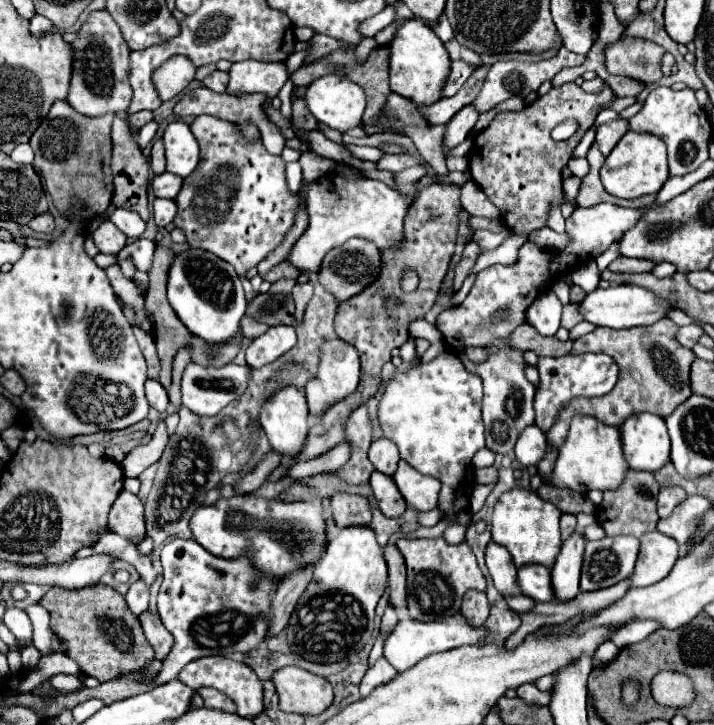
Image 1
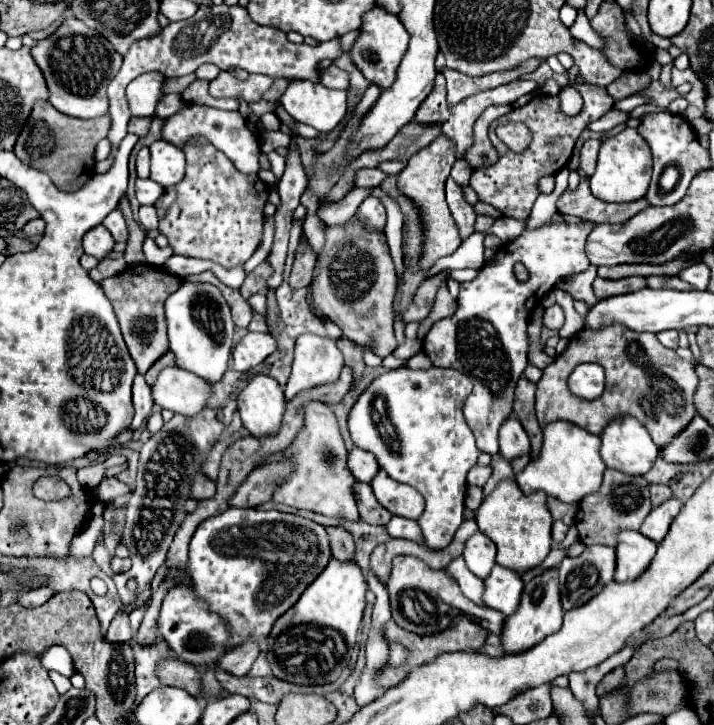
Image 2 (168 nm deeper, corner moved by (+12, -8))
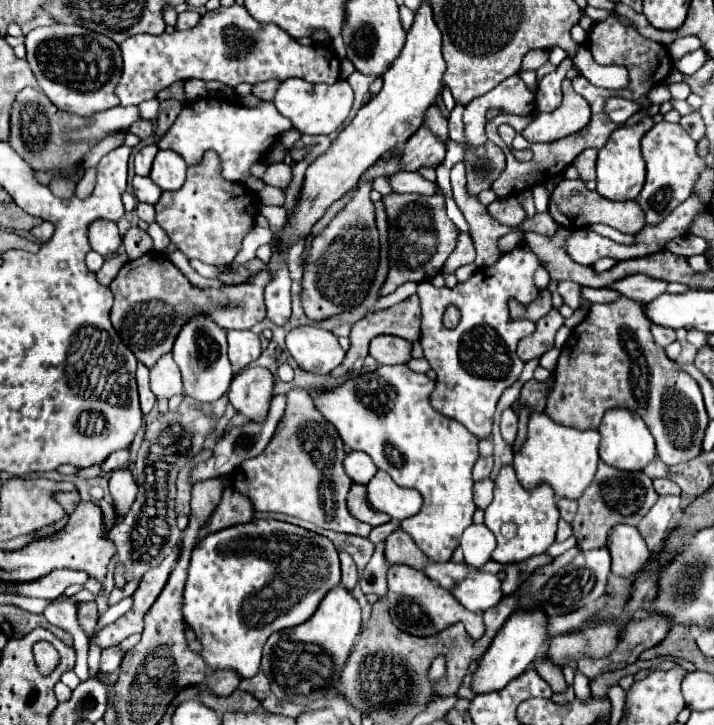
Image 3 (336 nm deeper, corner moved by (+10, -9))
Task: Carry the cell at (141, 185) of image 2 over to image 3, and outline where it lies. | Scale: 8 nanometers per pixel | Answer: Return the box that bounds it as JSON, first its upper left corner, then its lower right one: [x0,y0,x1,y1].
[132,175,162,205]

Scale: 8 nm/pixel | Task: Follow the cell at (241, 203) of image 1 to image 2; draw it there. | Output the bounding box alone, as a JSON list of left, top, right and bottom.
[154,136,268,268]

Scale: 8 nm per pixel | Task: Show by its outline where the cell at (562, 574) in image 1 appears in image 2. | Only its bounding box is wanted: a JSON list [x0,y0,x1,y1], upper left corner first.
[500,568,564,654]

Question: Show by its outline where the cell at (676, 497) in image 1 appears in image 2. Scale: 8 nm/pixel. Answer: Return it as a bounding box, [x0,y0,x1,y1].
[650,486,672,508]

